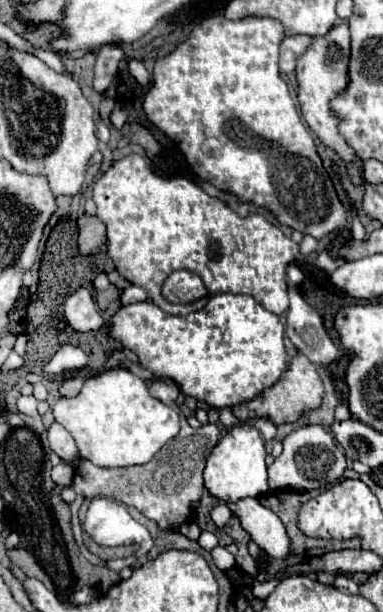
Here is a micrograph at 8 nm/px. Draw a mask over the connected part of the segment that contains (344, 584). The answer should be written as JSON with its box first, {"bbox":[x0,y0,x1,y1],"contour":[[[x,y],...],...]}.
{"bbox":[334,575,360,595],"contour":[[[340,575],[340,577],[336,577],[334,587],[340,589],[342,593],[348,593],[348,595],[358,595],[358,593],[360,593],[360,591],[358,591],[358,585],[356,585],[356,583],[352,581],[352,577],[348,577],[348,575]]]}

